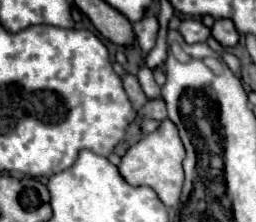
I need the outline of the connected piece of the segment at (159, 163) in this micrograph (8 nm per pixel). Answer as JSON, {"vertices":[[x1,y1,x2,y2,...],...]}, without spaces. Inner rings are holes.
{"vertices":[[163,120,161,126,147,134,143,140,139,140,137,144,133,144,127,154,121,158,119,164,119,172,125,178,127,184,131,186,149,186,155,190,157,198,165,204,165,206,175,206,179,202,181,196,181,184,183,184,183,162,185,158,185,148,179,140,177,128,171,120]]}

